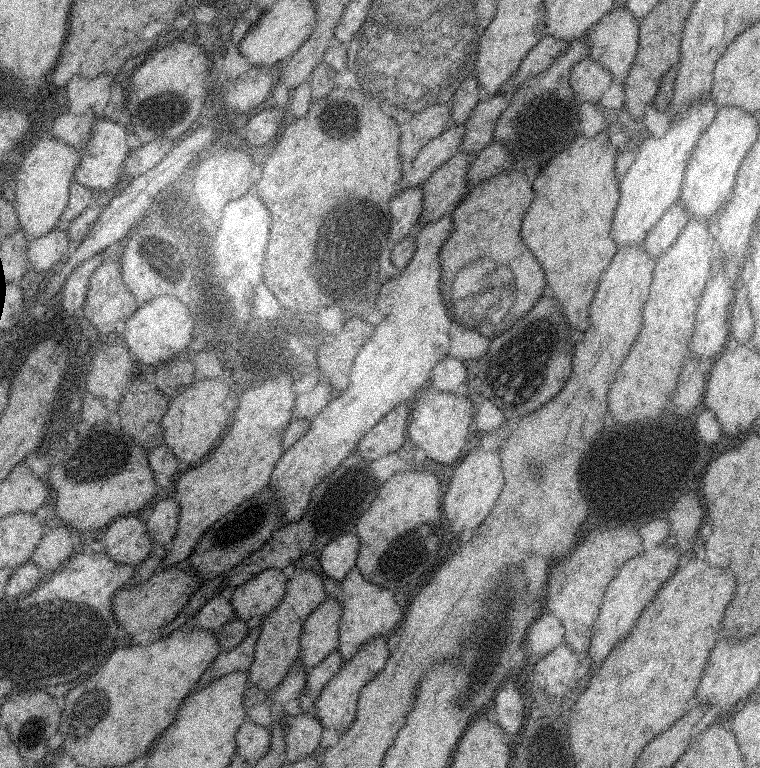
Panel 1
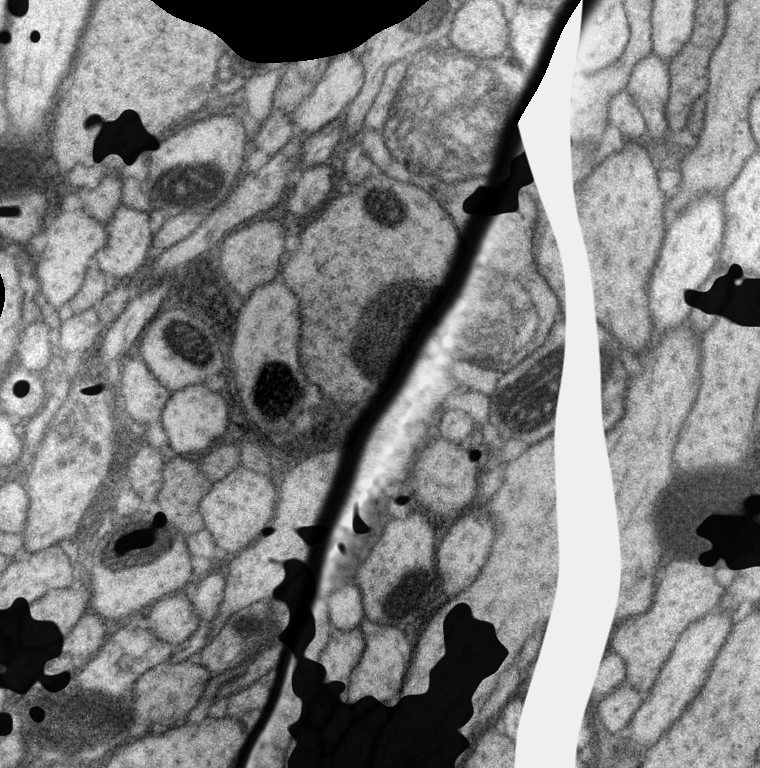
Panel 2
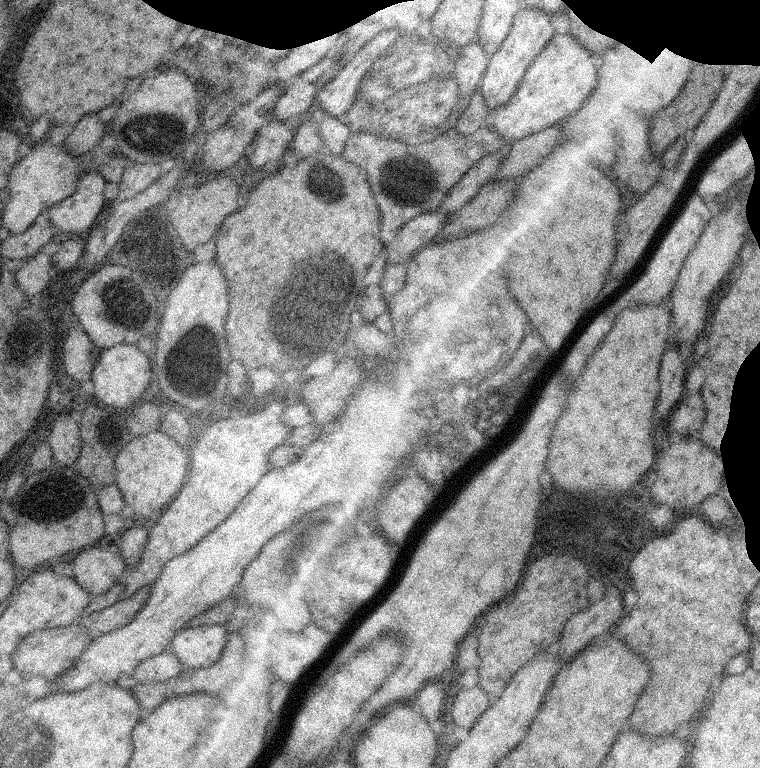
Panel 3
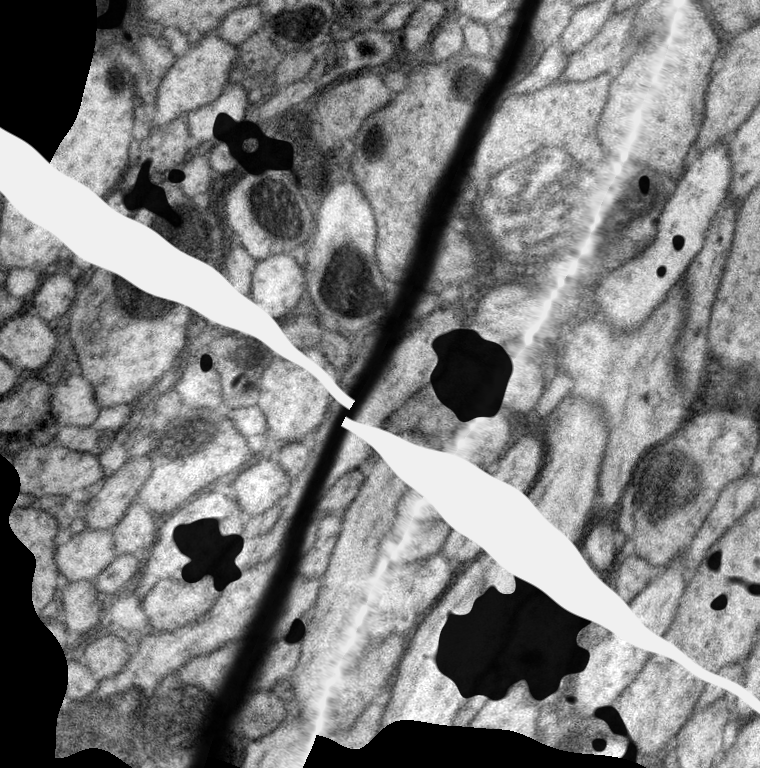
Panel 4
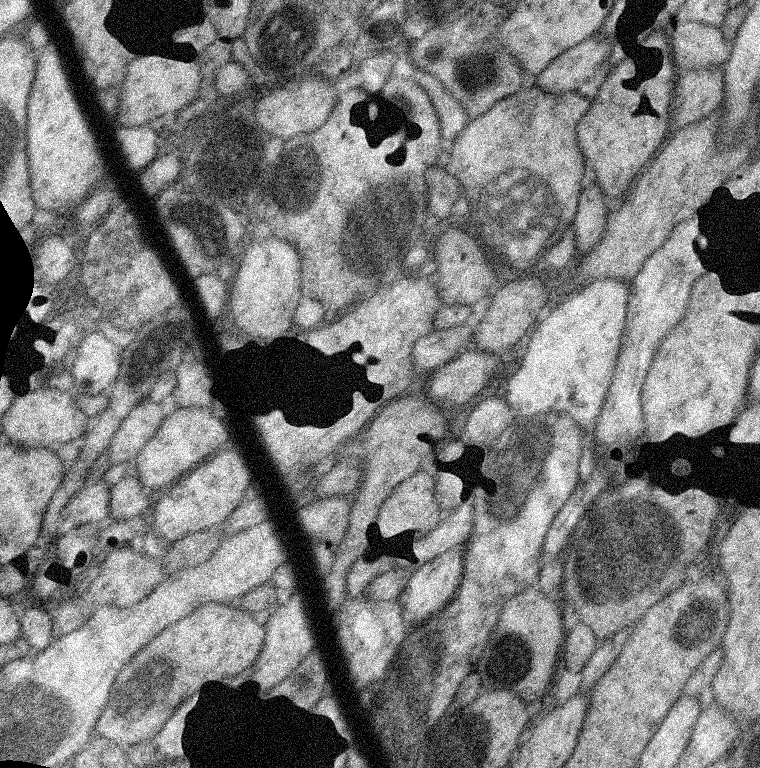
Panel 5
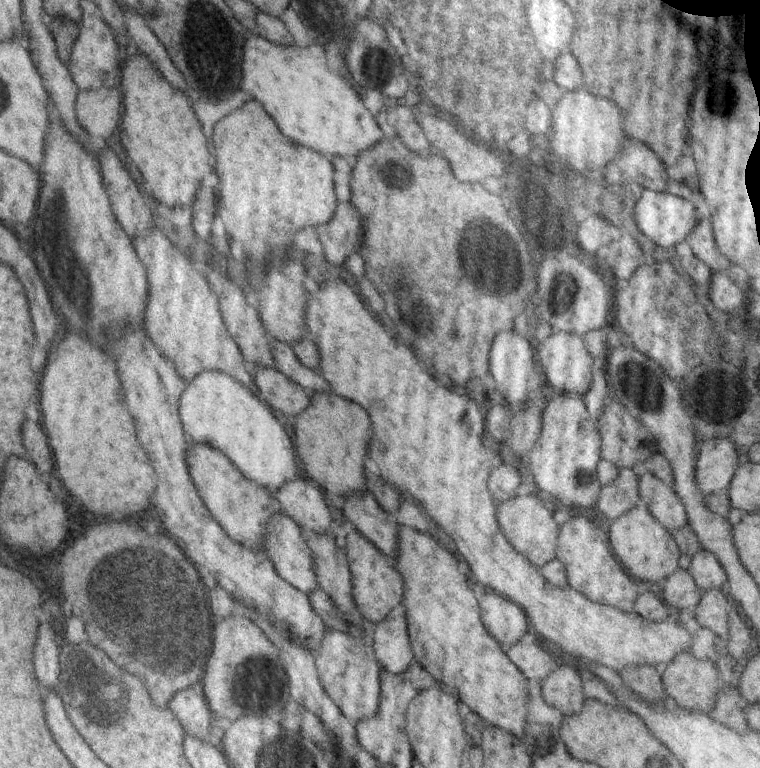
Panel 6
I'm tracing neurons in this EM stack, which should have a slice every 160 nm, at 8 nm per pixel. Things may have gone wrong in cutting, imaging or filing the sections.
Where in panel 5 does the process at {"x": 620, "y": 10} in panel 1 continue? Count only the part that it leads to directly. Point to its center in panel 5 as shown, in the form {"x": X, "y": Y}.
{"x": 698, "y": 93}

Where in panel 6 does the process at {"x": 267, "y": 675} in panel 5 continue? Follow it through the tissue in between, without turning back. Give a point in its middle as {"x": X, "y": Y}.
{"x": 440, "y": 612}

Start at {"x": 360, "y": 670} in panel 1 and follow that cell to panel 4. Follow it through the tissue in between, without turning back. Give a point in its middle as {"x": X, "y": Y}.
{"x": 354, "y": 691}

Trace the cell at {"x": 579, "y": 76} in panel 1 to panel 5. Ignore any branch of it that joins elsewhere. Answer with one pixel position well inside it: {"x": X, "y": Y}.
{"x": 694, "y": 45}

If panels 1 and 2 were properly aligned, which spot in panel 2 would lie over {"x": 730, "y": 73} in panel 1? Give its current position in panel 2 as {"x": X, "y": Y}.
{"x": 757, "y": 103}

